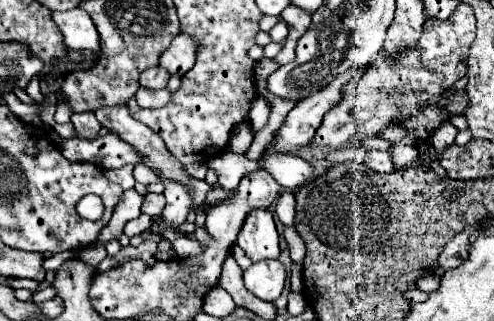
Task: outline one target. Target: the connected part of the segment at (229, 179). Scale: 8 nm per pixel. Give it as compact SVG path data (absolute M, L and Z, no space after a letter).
M223 151L221 155L215 155L213 159L209 159L207 165L217 171L217 177L219 177L219 183L223 189L233 189L233 187L237 187L237 183L241 181L243 175L247 175L259 167L259 161L249 161L245 155Z

